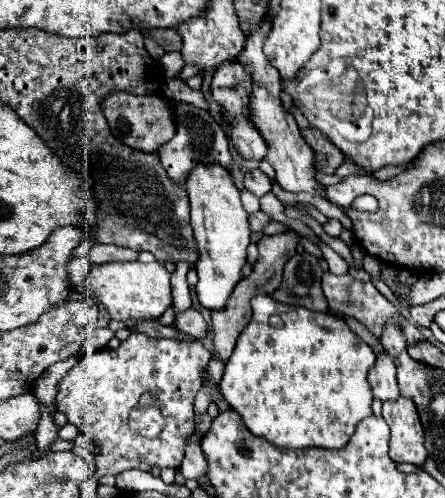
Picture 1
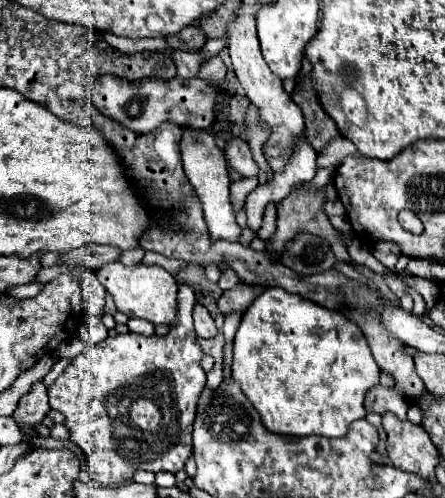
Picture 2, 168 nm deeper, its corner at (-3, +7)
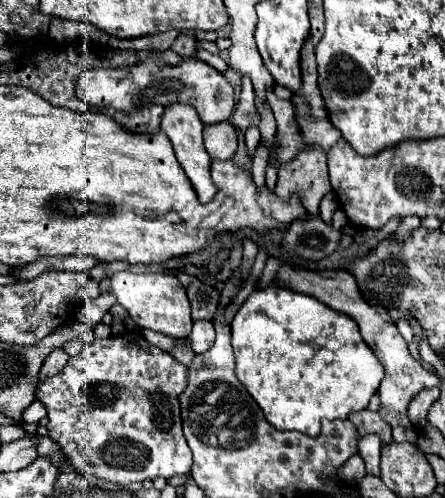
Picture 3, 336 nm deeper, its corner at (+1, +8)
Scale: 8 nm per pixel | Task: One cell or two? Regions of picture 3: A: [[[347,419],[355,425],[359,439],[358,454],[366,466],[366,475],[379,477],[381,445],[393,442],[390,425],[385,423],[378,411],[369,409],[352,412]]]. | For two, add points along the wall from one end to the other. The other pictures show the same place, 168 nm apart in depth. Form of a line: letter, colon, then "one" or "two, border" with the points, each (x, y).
A: two, border (359, 439), (367, 434), (375, 434), (381, 444)

